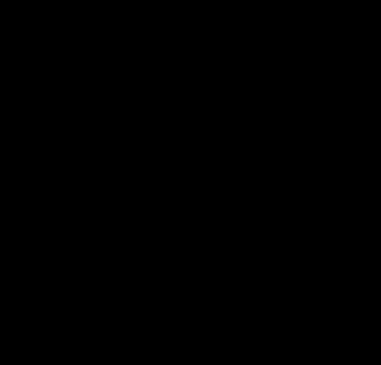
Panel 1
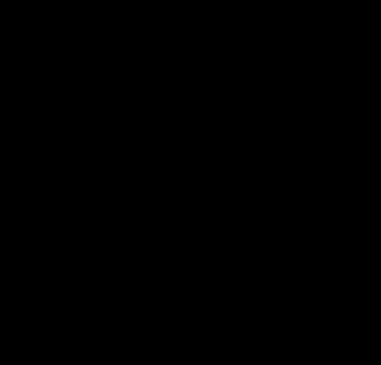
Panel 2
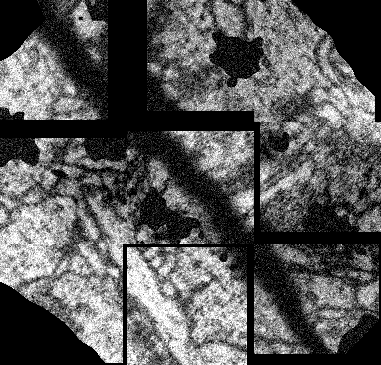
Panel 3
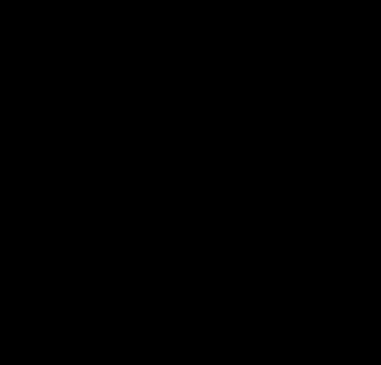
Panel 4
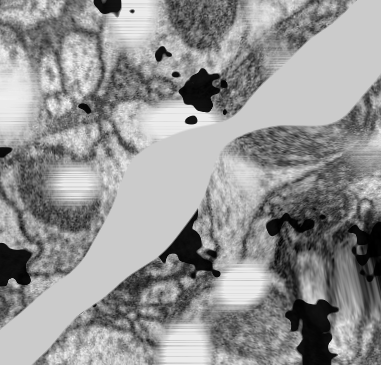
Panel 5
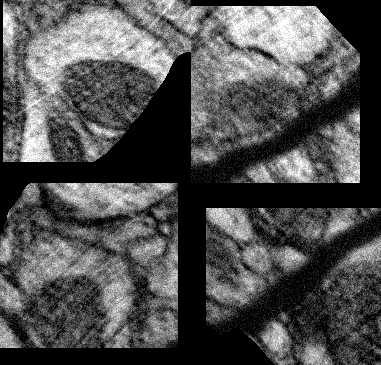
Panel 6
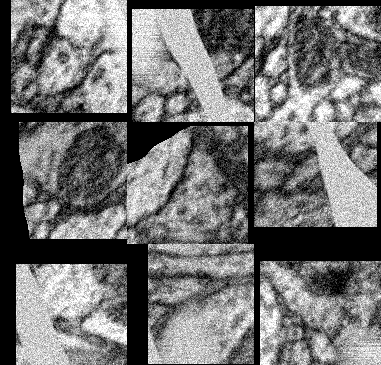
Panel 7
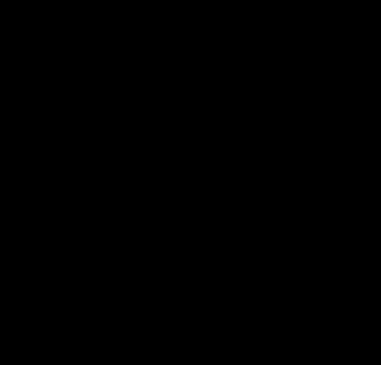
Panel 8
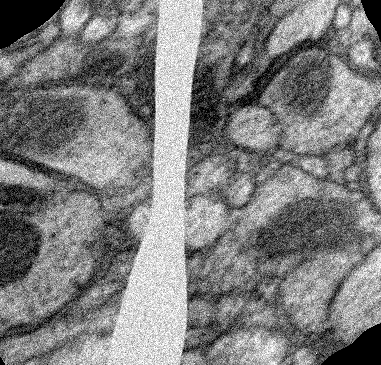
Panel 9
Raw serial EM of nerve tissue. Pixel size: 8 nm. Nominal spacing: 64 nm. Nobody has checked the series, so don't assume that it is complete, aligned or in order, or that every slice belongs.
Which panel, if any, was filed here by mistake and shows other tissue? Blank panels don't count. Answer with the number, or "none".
3

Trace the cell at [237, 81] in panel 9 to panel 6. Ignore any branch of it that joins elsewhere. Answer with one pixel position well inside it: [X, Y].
[290, 260]

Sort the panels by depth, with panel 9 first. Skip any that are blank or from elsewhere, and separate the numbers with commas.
9, 7, 6, 5

